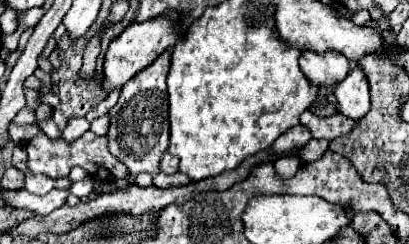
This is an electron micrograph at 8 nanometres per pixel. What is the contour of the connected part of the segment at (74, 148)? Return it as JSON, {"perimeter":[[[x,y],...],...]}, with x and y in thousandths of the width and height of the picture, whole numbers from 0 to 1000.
{"perimeter":[[[213,533],[203,557],[193,557],[178,590],[164,590],[154,566],[144,574],[125,574],[115,566],[105,541],[95,541],[90,557],[81,557],[66,582],[66,631],[71,631],[71,689],[81,713],[112,713],[134,734],[164,725],[178,680],[198,680],[203,697],[213,697],[213,713],[232,721],[242,697],[252,697],[262,713],[262,730],[311,730],[311,689],[296,656],[286,656],[267,615],[262,615],[262,566],[257,557],[232,557],[222,533]]]}

